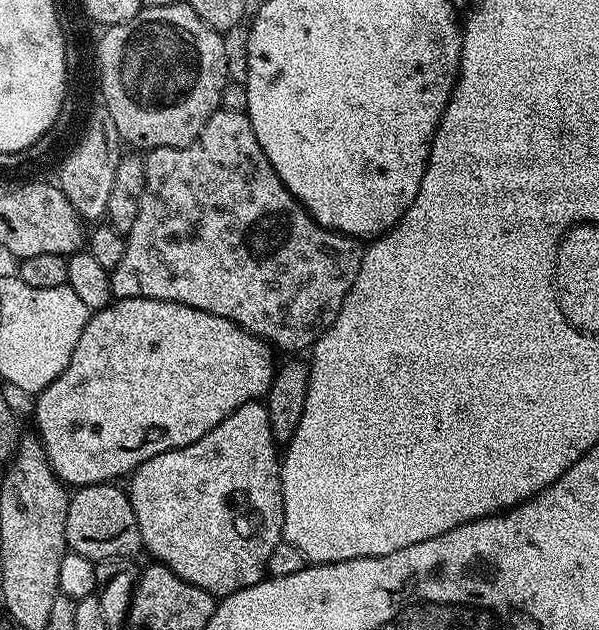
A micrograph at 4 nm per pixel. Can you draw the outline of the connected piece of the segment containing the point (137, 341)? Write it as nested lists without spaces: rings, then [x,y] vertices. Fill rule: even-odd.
[[[118,298],[108,303],[89,317],[82,336],[78,336],[78,344],[70,356],[70,364],[43,392],[35,395],[36,402],[36,430],[35,433],[44,445],[46,456],[52,465],[52,471],[59,476],[61,482],[72,488],[93,486],[99,482],[115,483],[116,478],[123,479],[131,475],[146,460],[158,456],[162,452],[170,452],[182,448],[186,444],[194,444],[210,428],[222,424],[242,404],[263,399],[268,393],[274,373],[272,362],[273,347],[267,341],[257,338],[249,330],[244,330],[238,324],[226,320],[222,316],[214,316],[210,312],[202,312],[198,308],[190,308],[181,302],[167,302],[166,300],[150,300],[149,298]]]

